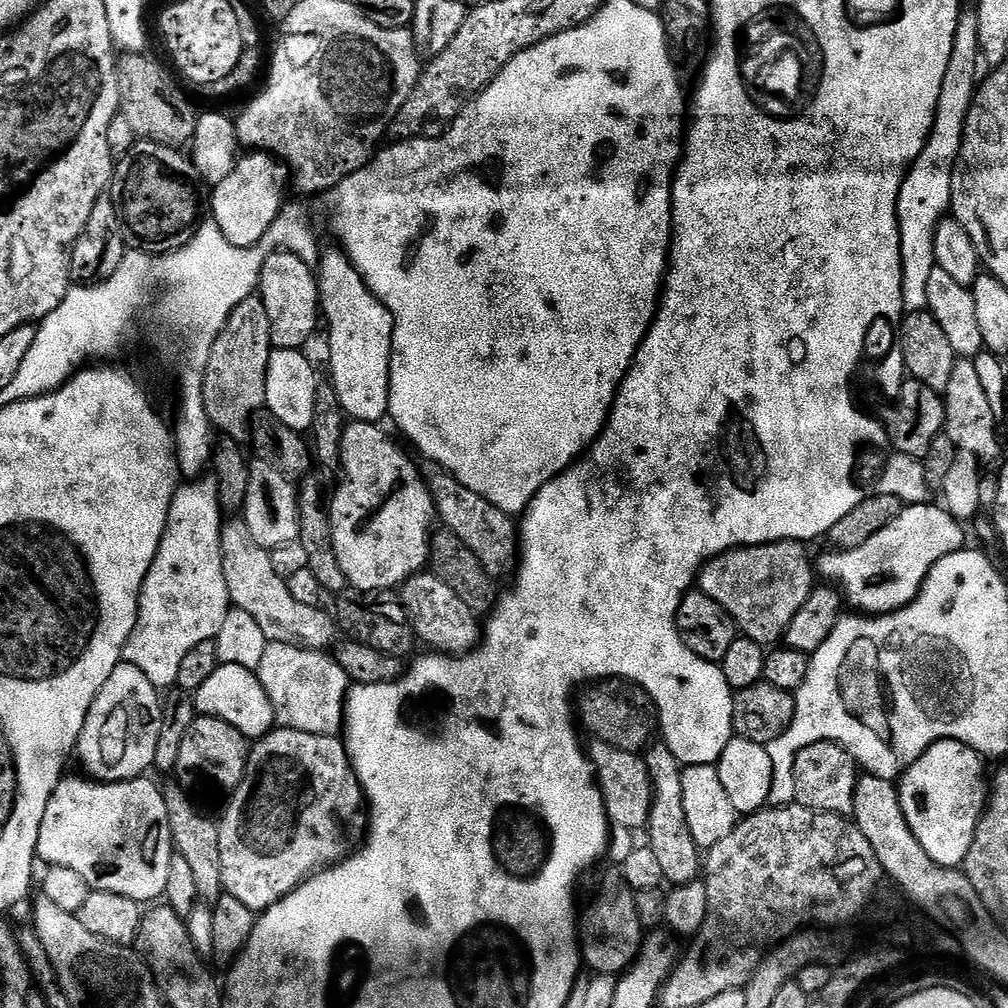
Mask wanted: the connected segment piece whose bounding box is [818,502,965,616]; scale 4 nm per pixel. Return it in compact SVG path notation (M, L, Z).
M929 502L926 504L910 504L901 507L900 513L888 523L885 528L878 530L870 542L862 542L849 552L839 550L828 550L821 560L818 560L818 572L825 576L825 581L834 582L843 603L848 604L849 609L860 614L869 616L884 616L887 612L896 612L905 608L912 599L920 592L920 585L930 574L930 570L939 560L950 554L961 551L964 544L965 525L958 521L939 503Z

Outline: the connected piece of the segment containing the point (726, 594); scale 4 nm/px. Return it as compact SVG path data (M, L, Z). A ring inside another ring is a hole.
M775 540L769 544L745 544L732 548L729 552L719 552L700 569L699 591L714 598L714 602L718 602L718 606L722 606L726 614L730 614L730 618L743 635L765 646L779 645L784 639L784 631L794 620L794 614L802 610L802 605L806 603L806 598L810 598L814 587L814 560L808 557L804 548L807 547L798 540Z

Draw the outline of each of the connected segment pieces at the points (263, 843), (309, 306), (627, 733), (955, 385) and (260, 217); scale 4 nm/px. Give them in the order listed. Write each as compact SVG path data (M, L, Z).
M279 726L273 727L271 732L259 737L251 745L246 770L242 782L227 797L228 805L224 813L218 816L218 854L222 854L222 882L227 895L238 898L242 906L257 914L274 906L282 898L286 898L298 885L304 883L309 876L333 865L352 855L361 847L361 837L352 836L356 832L356 823L361 823L362 809L365 807L364 789L356 779L356 772L352 769L352 759L348 756L348 749L340 736L323 736L322 734L306 734L302 730L290 730Z
M271 252L260 271L258 295L266 306L273 349L303 349L303 344L315 334L316 320L318 324L321 315L317 273L294 254Z
M609 678L589 683L578 696L578 720L582 728L584 723L584 728L593 736L593 741L609 744L618 750L639 753L645 747L644 740L653 739L653 705L644 689L637 688L630 680Z
M972 358L957 359L954 371L950 374L950 383L943 392L944 397L944 431L956 450L963 451L973 461L992 460L1000 452L1000 436L996 433L998 416L990 410L989 399L982 390L975 362Z
M252 150L244 155L237 159L236 168L230 170L230 175L222 178L222 182L215 184L210 192L211 219L215 220L227 240L239 248L260 243L286 204L283 188L283 184L286 184L285 169L267 152Z

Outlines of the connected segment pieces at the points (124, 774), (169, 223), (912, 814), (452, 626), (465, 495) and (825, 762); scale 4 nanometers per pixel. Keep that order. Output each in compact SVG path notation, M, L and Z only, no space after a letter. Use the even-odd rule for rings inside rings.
M122 662L106 678L106 686L98 690L78 745L83 771L91 779L105 784L123 780L138 780L154 765L154 750L158 747L158 730L162 730L162 696L138 666Z
M140 140L127 154L119 157L112 174L110 195L127 235L131 239L133 236L140 243L137 245L156 254L173 252L186 246L201 223L200 211L203 208L205 211L206 208L206 188L191 159L181 149L171 148L165 144L155 144L149 140Z
M957 740L934 742L904 771L898 781L902 814L914 830L914 838L922 842L922 850L938 862L938 866L960 868L966 854L970 854L970 842L978 822L982 818L990 795L990 784L984 780L985 757Z
M425 570L411 576L400 585L398 595L399 603L404 605L404 613L412 623L415 639L425 640L432 647L429 649L440 654L463 654L477 645L482 628L476 613L458 598L458 594L454 594L454 590L450 590L450 586L446 586L446 582L432 575L431 571Z
M432 470L436 472L427 473L426 483L429 492L432 493L432 503L434 505L435 515L438 517L445 529L459 538L467 548L472 551L474 558L478 558L478 562L482 562L482 566L488 572L488 575L493 578L504 576L508 571L511 573L518 564L518 524L516 524L509 513L498 510L489 500L482 498L478 494L474 494L474 490L470 490L466 486L462 486L454 479L453 476L448 475L443 470Z
M835 740L814 742L806 750L797 752L792 771L792 795L795 803L815 812L829 812L835 816L851 817L854 810L854 786L858 779L855 758Z

